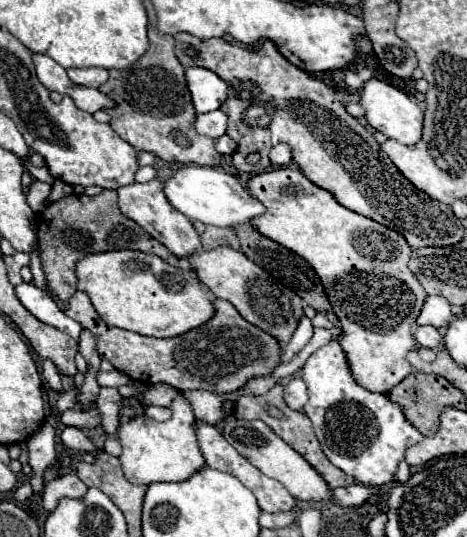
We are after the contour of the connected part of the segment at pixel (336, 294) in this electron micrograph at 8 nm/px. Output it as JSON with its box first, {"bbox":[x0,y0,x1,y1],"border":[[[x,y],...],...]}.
{"bbox":[247,168,427,394],"border":[[[279,168],[255,174],[247,182],[247,192],[267,208],[265,214],[251,220],[253,228],[259,234],[305,258],[317,272],[333,306],[333,312],[339,318],[339,328],[343,330],[339,342],[347,352],[347,360],[351,364],[351,370],[355,372],[355,380],[359,380],[359,384],[363,384],[363,388],[371,392],[387,394],[395,384],[399,384],[405,376],[413,372],[405,356],[409,350],[415,348],[413,322],[417,320],[421,306],[427,298],[421,284],[415,280],[415,276],[411,276],[407,268],[411,246],[403,240],[399,232],[343,208],[327,190],[315,186],[297,168]]]}

